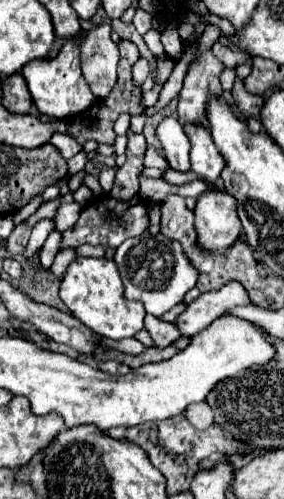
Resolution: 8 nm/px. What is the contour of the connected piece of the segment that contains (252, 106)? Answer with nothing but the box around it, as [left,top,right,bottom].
[231,80,263,118]

